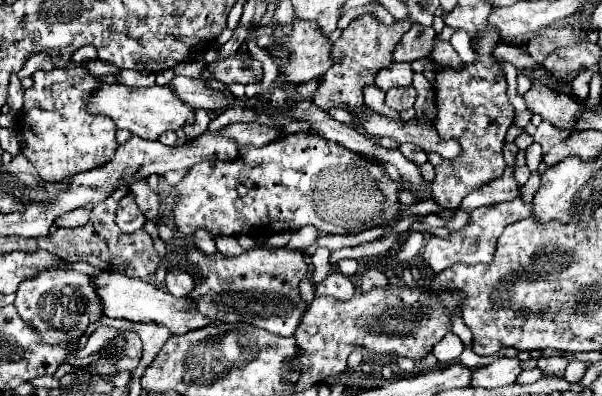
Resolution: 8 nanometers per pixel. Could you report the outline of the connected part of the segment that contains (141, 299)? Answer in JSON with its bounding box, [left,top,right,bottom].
[91,272,211,334]

